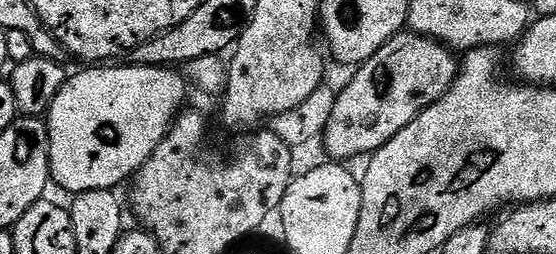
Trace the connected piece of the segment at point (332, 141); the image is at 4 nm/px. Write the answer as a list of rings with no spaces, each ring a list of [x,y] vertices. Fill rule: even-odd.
[[[402,33],[387,41],[387,45],[379,49],[379,53],[375,53],[354,70],[357,72],[354,73],[353,80],[337,91],[335,109],[332,110],[323,134],[325,151],[329,154],[326,156],[333,161],[349,161],[345,159],[357,159],[360,155],[368,157],[378,151],[384,143],[391,141],[391,137],[395,137],[395,133],[399,133],[399,129],[407,126],[418,111],[439,101],[439,97],[443,97],[447,89],[451,89],[458,66],[458,56],[450,48],[435,39],[428,39],[426,35]]]

